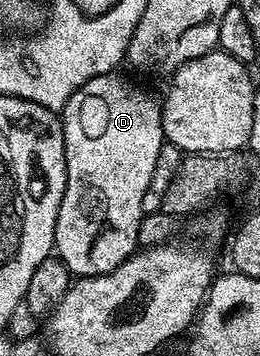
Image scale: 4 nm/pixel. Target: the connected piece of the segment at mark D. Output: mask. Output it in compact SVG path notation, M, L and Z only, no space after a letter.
M112 72L89 78L77 92L64 103L61 111L63 142L65 144L65 196L57 212L54 253L67 266L75 278L92 278L111 274L135 253L139 246L137 232L143 219L145 188L153 177L157 155L165 141L163 137L162 105L143 89Z

